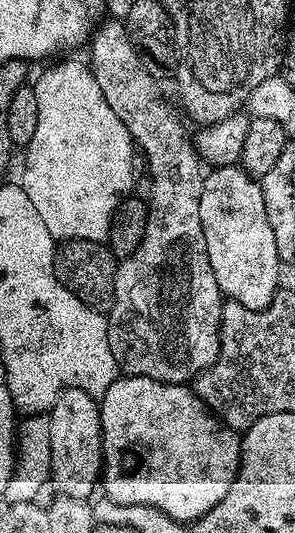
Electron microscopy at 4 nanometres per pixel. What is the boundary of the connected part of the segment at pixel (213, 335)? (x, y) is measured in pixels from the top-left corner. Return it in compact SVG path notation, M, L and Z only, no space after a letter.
M104 19L89 37L90 48L89 67L93 78L97 86L101 86L101 94L105 102L109 102L109 110L125 122L136 149L140 153L147 152L147 168L151 171L151 199L145 238L141 238L141 246L137 246L134 254L118 261L115 301L111 311L106 313L109 346L119 364L120 373L153 378L162 384L187 384L213 366L219 356L219 327L225 299L217 286L217 278L213 278L213 266L209 266L205 234L201 230L201 190L205 168L192 137L189 132L187 136L183 129L184 121L175 117L158 82L151 77L152 69L131 43L126 23L122 19Z

